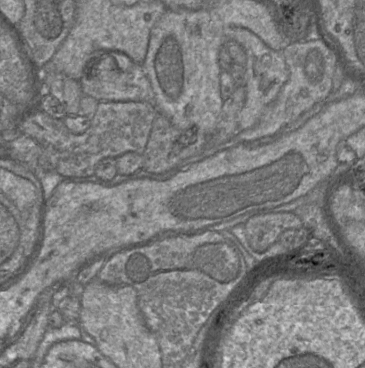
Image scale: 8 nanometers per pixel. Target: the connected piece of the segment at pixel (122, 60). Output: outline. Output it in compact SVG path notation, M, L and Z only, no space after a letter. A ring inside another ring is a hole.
M98 51L80 79L83 94L98 101L142 101L154 103L154 92L142 65L118 51ZM99 59L99 61L97 61ZM87 71L90 71L90 75Z

